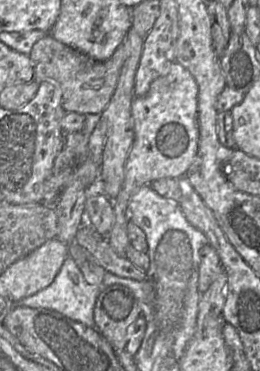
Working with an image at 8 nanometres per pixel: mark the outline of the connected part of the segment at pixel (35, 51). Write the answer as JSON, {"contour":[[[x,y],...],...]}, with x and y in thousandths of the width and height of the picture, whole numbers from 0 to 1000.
{"contour":[[[177,94],[127,121],[112,154],[131,178],[138,213],[227,224],[238,245],[238,288],[250,302],[296,302],[319,310],[388,307],[450,235],[485,162],[485,132],[481,119],[469,116],[415,162],[373,164],[212,108],[196,94]]]}

